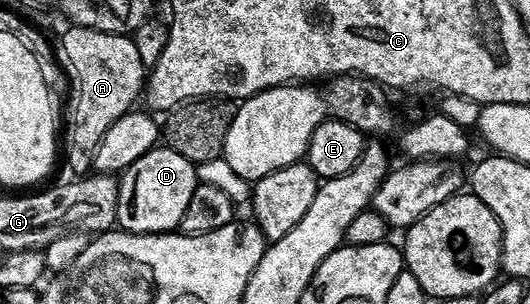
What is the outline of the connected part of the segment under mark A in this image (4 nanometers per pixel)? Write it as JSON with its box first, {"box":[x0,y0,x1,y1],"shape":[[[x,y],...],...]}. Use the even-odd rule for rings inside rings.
{"box":[59,27,147,174],"shape":[[[66,27],[61,36],[59,52],[63,64],[73,71],[77,79],[77,109],[69,124],[69,145],[64,145],[65,160],[70,173],[85,174],[93,167],[93,153],[103,141],[108,128],[120,116],[130,111],[142,95],[147,84],[147,68],[140,61],[136,42],[128,35],[120,36],[90,28]],[[65,55],[65,60],[64,56]]]}

